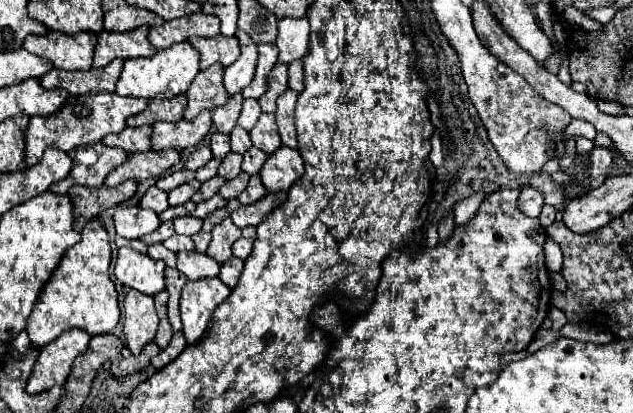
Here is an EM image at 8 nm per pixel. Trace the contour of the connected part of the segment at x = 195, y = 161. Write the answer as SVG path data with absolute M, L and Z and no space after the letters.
M202 145L202 147L196 147L196 149L190 153L190 157L188 157L188 161L186 161L184 167L190 169L190 171L196 171L196 169L200 169L202 165L206 165L210 159L212 159L210 147Z

